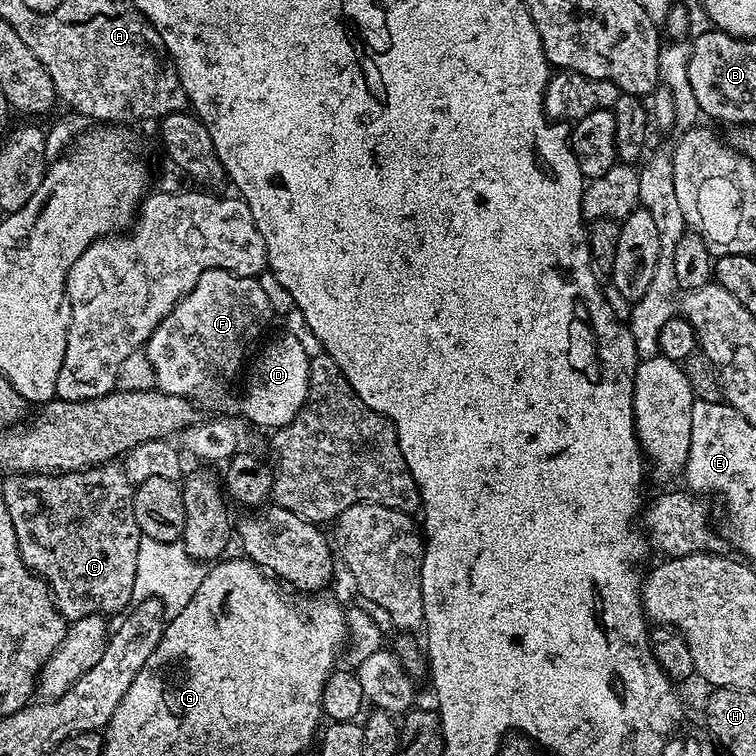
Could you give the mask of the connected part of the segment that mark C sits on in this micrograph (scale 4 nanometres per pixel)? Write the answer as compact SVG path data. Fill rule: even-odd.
M113 462L111 464L100 464L97 468L83 468L81 472L25 472L23 474L12 474L5 480L8 481L4 484L2 498L10 510L10 522L14 522L14 534L16 535L22 562L47 584L49 592L52 593L54 606L63 614L65 621L73 622L90 615L112 618L115 612L121 611L120 613L123 613L133 603L132 591L134 590L134 578L138 570L138 546L142 539L140 527L134 518L134 510L132 509L134 485L124 473L123 467L119 463Z

